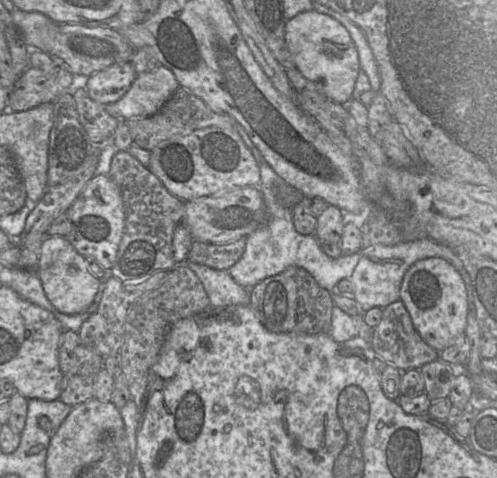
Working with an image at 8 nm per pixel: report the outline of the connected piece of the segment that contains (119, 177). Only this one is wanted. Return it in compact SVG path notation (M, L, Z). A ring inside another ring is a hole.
M118 151L113 156L109 175L120 190L126 219L116 261L111 270L112 276L123 282L137 283L147 280L156 272L175 268L178 263L173 256L173 235L177 225L183 221L185 202L172 195L148 167L127 151Z

